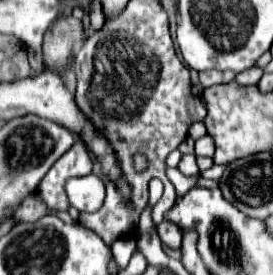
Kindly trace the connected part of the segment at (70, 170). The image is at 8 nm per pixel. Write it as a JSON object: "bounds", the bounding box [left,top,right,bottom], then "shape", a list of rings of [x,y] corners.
{"bounds":[37,141,93,215],"shape":[[[77,141],[41,179],[37,195],[47,207],[47,213],[55,215],[69,209],[69,199],[65,193],[65,183],[71,177],[83,177],[92,173],[93,161],[89,151],[81,141]]]}

